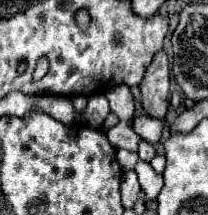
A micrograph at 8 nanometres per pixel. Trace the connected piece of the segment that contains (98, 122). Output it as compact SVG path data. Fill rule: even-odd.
M104 94L89 96L87 106L82 112L82 120L92 128L102 128L104 118L110 114L110 106Z

